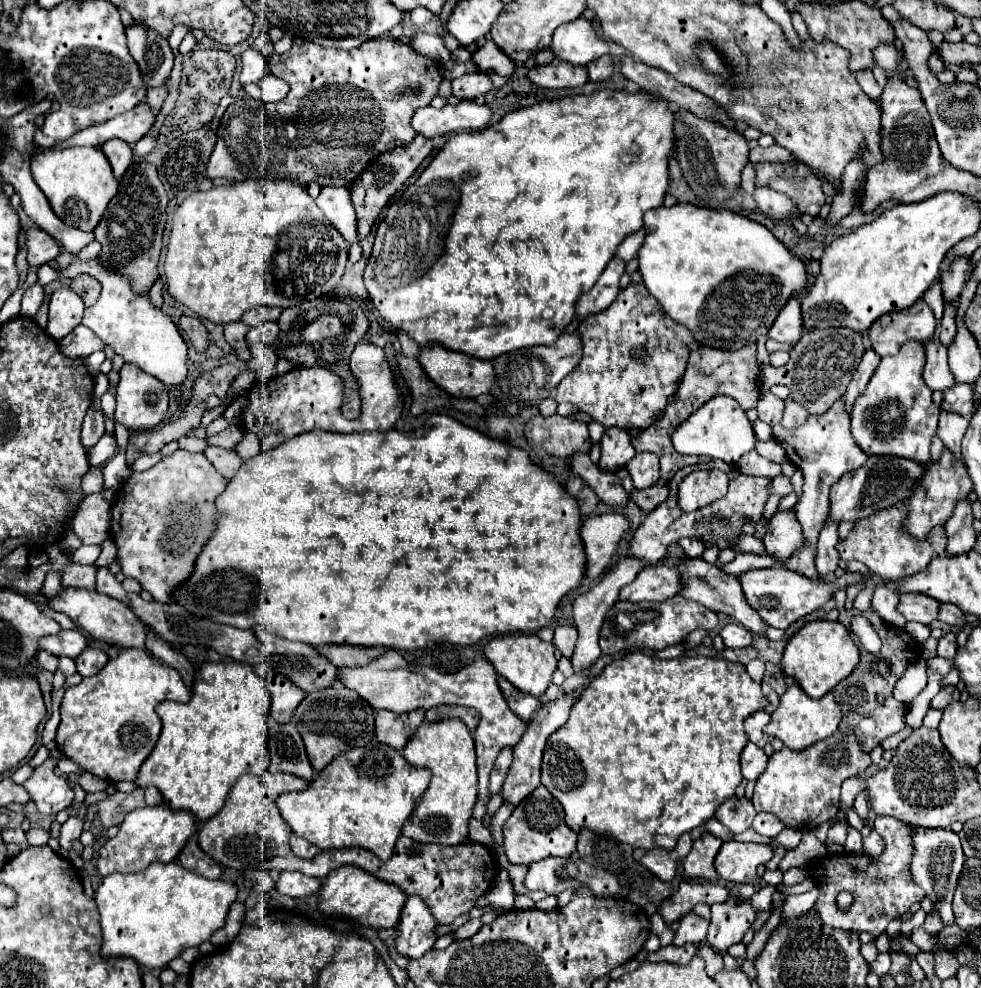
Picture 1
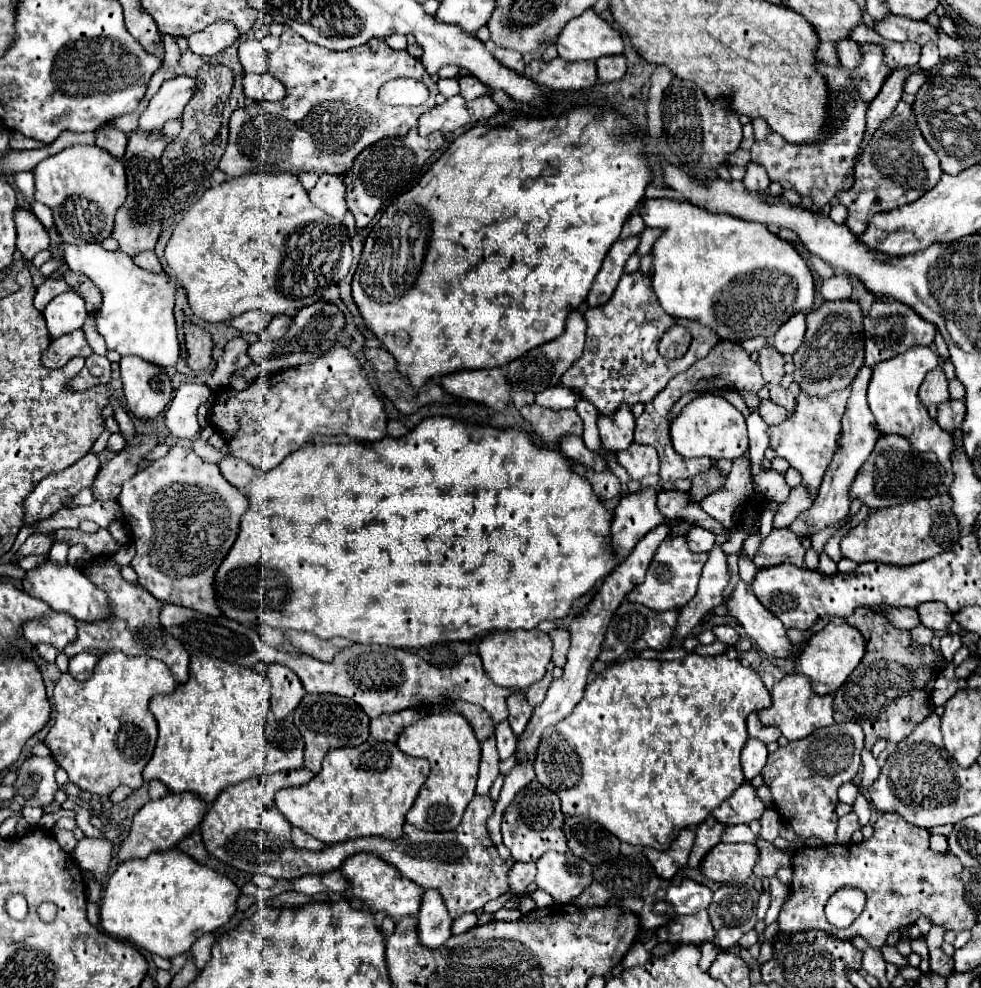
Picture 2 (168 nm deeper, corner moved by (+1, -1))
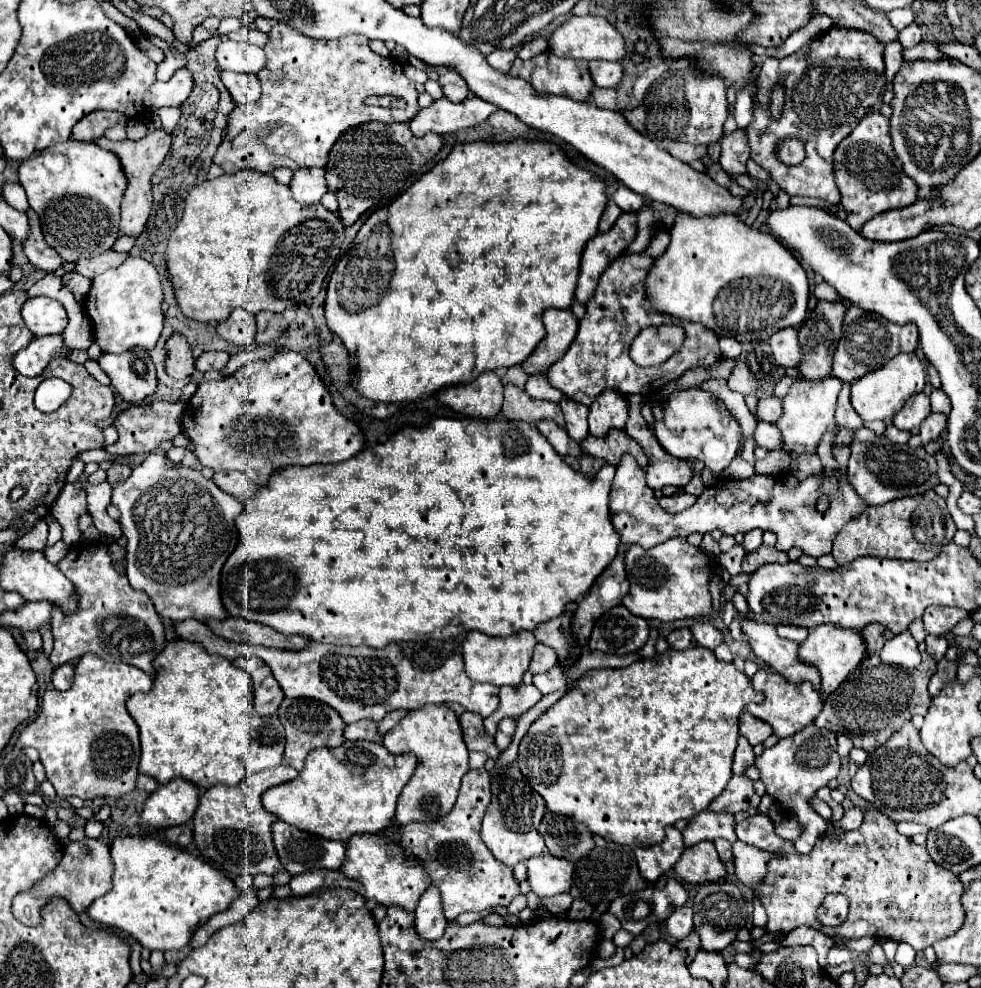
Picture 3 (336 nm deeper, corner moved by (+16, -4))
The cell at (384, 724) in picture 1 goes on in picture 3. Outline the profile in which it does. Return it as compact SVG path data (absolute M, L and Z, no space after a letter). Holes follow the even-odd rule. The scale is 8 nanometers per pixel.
M360 720L360 722L348 724L346 730L344 730L344 738L346 740L370 740L370 742L376 742L380 738L378 722L374 722L374 720Z

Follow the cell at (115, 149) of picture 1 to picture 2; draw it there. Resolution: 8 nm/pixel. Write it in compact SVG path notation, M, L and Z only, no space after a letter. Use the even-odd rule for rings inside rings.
M105 123L103 127L97 129L97 145L105 151L109 151L113 157L123 157L125 145L127 145L127 135L119 129L115 129L113 125Z

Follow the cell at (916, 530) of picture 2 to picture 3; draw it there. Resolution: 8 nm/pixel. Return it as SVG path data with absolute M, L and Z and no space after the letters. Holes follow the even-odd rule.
M928 490L920 496L892 500L882 506L866 506L862 516L850 520L836 536L832 556L838 566L844 566L860 556L896 558L896 560L932 560L946 544L952 542L956 524L948 514L944 498Z

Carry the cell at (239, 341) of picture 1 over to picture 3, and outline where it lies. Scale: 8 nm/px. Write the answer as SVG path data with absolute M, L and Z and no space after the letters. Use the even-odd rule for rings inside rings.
M204 352L198 360L196 360L196 368L206 372L206 370L222 370L228 362L230 354L228 352Z

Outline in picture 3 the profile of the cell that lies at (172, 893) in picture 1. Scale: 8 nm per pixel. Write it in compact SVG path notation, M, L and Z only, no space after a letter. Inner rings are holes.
M152 836L116 838L112 842L112 864L112 890L90 904L88 916L94 922L128 932L150 952L182 950L212 914L224 912L240 896L232 880L210 864Z

